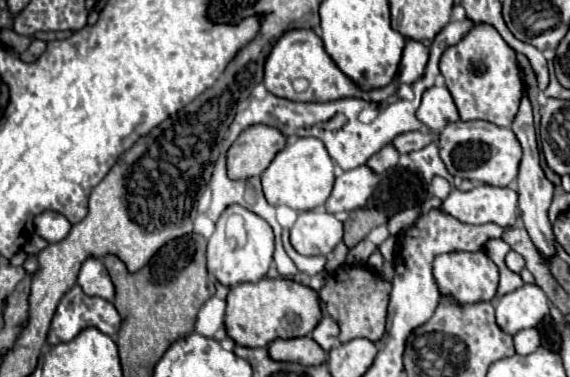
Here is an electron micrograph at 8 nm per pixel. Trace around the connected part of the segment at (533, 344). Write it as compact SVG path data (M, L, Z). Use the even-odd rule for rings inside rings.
M528 328L528 330L520 330L518 334L514 334L514 346L518 354L530 354L534 352L542 342L540 330L538 328Z

